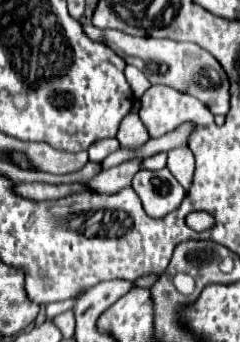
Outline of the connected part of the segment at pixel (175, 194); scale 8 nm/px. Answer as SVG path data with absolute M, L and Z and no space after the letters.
M143 170L133 178L133 190L143 202L143 208L153 218L163 218L169 212L177 210L185 198L183 186L173 178L173 174L163 170Z

